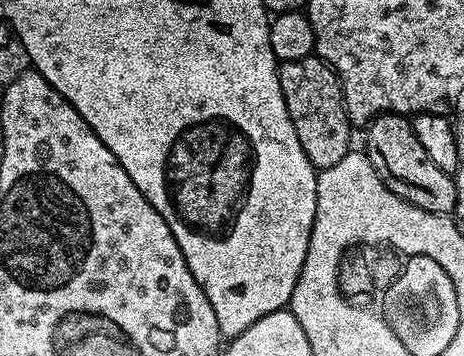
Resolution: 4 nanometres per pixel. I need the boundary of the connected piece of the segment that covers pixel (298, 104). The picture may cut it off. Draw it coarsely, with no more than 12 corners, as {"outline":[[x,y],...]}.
{"outline":[[316,54],[278,67],[303,154],[351,150],[337,73]]}

